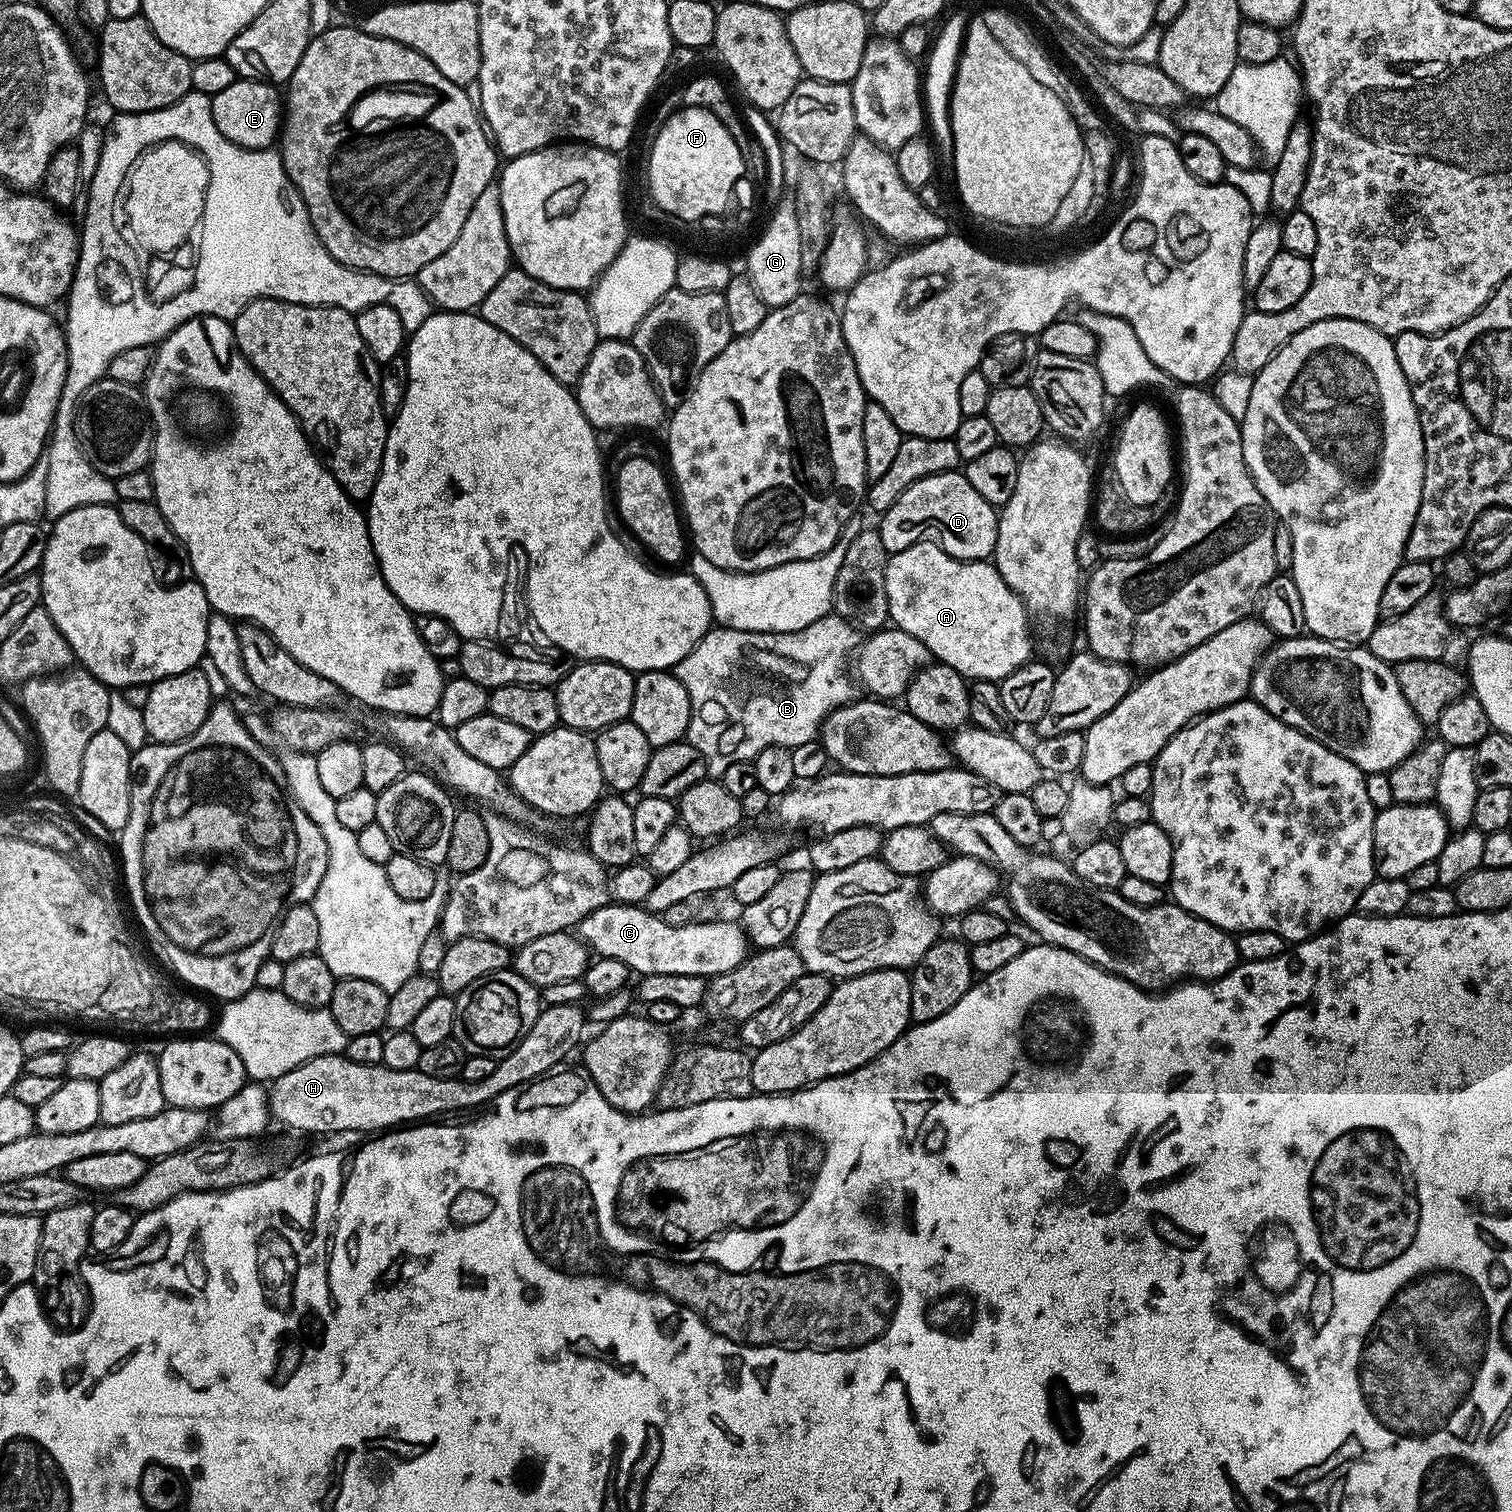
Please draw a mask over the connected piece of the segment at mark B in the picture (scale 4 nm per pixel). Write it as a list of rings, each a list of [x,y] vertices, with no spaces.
[[[829,614],[818,618],[818,622],[810,622],[810,626],[806,626],[800,632],[743,632],[742,630],[734,630],[733,628],[713,627],[702,639],[692,647],[692,652],[686,654],[686,658],[682,658],[682,662],[676,665],[674,675],[680,679],[682,686],[686,686],[686,694],[690,694],[690,706],[692,707],[692,717],[688,723],[687,743],[694,745],[698,750],[698,754],[702,754],[702,758],[708,767],[708,776],[718,778],[726,770],[726,766],[730,766],[730,762],[738,762],[739,760],[755,760],[756,755],[762,750],[766,750],[766,746],[786,746],[793,749],[802,746],[802,742],[810,742],[817,739],[820,735],[820,726],[824,723],[826,717],[831,714],[835,708],[841,708],[843,704],[851,704],[857,695],[858,688],[851,679],[850,681],[844,677],[844,663],[849,663],[850,657],[855,653],[858,647],[857,629],[853,628],[847,620],[841,616]]]

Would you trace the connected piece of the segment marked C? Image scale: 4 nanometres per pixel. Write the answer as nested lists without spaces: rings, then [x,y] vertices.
[[[609,902],[585,916],[578,925],[578,933],[596,951],[597,957],[622,962],[633,973],[640,972],[641,977],[666,974],[710,978],[730,972],[746,958],[734,943],[734,937],[742,932],[739,925],[720,920],[675,928],[664,924],[664,920],[663,915],[649,912],[644,906]]]

